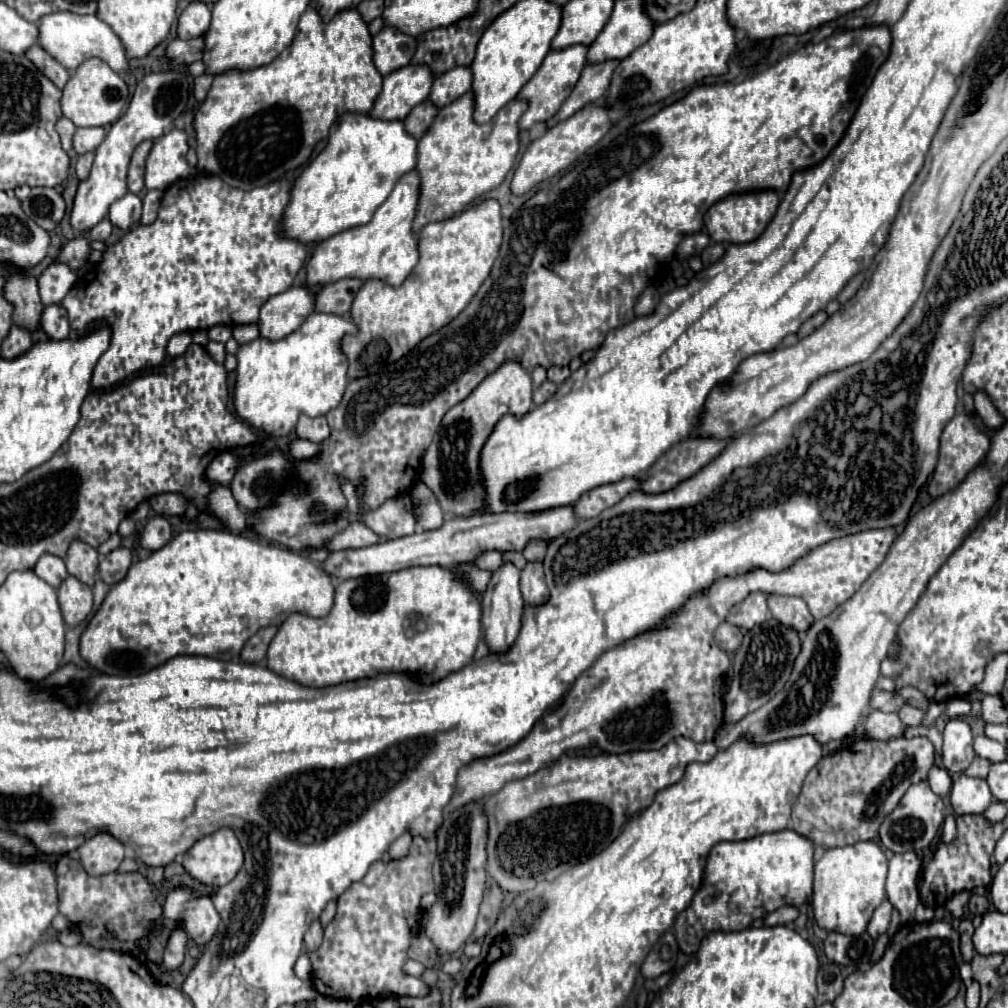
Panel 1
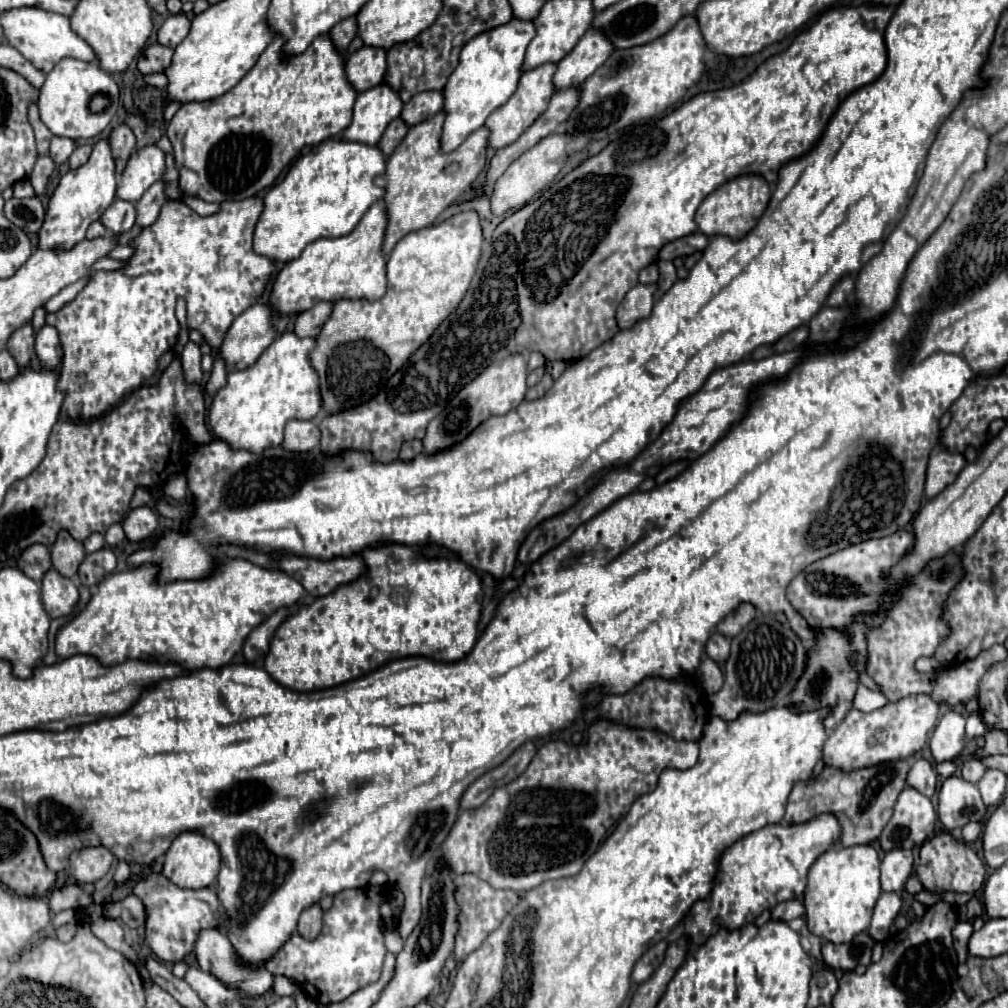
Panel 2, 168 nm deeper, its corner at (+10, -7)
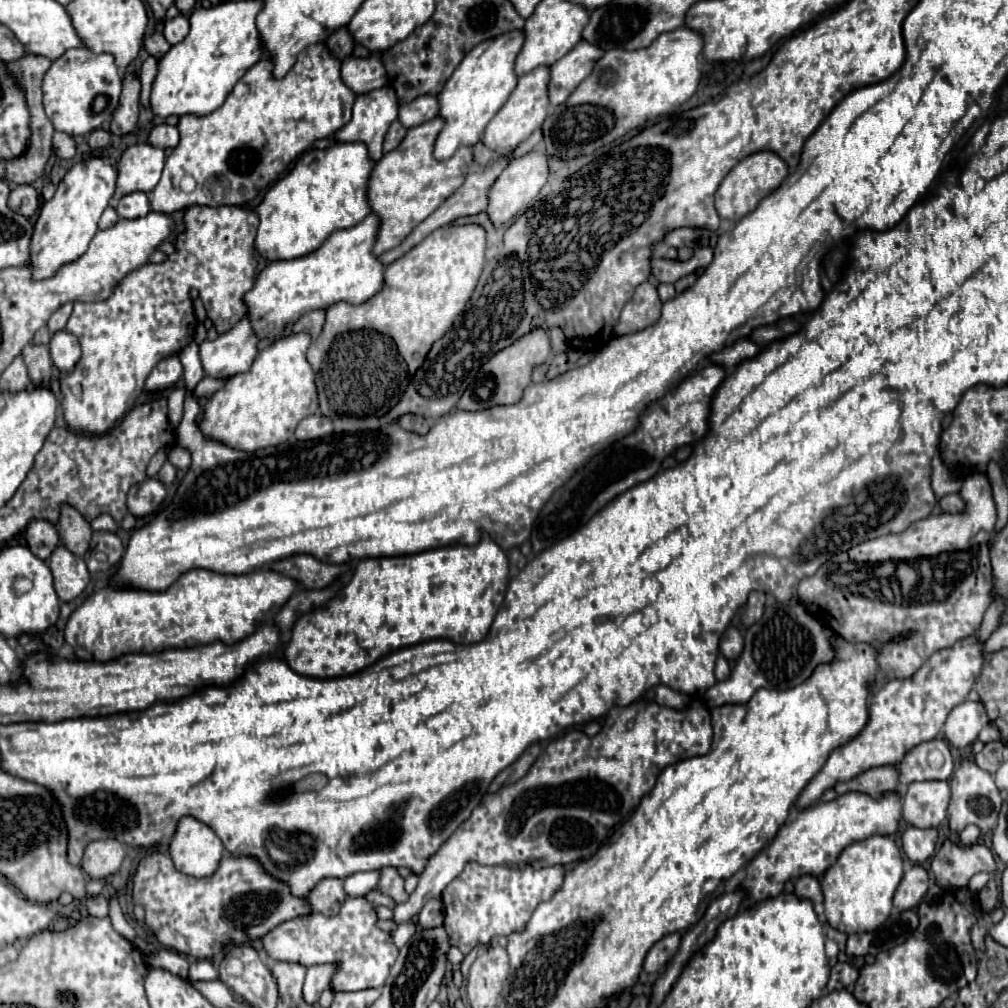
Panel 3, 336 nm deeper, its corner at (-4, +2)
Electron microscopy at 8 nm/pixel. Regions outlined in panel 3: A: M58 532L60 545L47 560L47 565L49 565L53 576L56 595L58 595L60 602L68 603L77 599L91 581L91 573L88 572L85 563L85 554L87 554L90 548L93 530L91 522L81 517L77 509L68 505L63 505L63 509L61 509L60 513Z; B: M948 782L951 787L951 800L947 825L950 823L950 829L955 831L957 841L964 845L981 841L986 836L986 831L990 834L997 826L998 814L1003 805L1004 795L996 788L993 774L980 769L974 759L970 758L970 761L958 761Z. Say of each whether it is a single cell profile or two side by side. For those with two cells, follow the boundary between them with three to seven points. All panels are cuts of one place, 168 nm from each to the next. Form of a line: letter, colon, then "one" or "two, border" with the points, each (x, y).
A: two, border (60, 544), (63, 544), (77, 556), (84, 558)
B: two, border (957, 836), (970, 823), (975, 824), (980, 829), (982, 836)

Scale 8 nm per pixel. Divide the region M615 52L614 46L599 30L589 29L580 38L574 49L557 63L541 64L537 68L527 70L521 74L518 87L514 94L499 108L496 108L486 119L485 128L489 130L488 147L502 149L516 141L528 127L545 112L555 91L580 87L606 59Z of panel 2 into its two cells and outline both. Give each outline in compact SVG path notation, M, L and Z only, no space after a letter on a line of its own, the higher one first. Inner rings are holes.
M589 29L574 49L556 63L552 77L555 91L580 87L606 59L615 52L614 46L599 30Z
M547 63L521 74L518 87L508 99L508 102L496 108L486 119L484 126L489 130L488 147L502 149L510 146L545 112L546 107L549 106L550 99L555 94L552 82L554 71L556 71L556 63Z

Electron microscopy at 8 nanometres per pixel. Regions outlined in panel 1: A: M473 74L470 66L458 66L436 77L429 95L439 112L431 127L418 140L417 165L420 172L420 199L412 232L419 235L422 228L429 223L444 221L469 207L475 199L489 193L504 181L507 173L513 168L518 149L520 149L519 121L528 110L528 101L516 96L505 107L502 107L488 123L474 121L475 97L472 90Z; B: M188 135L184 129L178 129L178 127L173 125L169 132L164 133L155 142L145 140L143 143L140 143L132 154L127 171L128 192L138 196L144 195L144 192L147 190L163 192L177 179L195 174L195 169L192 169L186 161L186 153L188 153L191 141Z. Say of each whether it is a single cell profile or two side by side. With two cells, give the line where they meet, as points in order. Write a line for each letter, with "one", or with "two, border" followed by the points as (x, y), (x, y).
A: two, border (470, 90), (454, 99), (439, 108)
B: two, border (153, 142), (144, 163), (144, 188), (146, 190)

